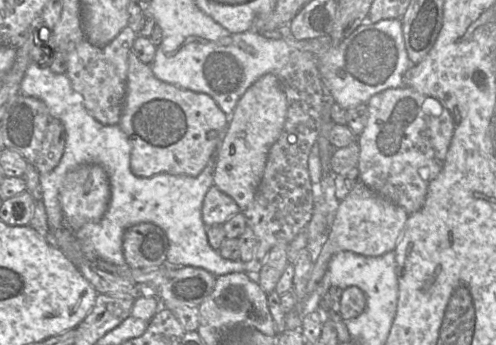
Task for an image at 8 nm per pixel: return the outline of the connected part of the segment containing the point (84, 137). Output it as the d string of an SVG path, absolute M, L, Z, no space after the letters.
M31 61L21 81L20 93L43 101L50 117L59 119L65 127L65 149L59 164L48 173L39 173L50 231L67 227L59 200L59 192L67 173L80 165L98 164L108 175L111 198L106 212L98 221L86 223L74 231L87 259L109 260L115 265L125 265L122 251L125 230L139 223L152 223L161 228L168 239L167 263L170 266L198 267L215 277L248 270L249 264L241 260L224 259L208 242L206 225L202 219L202 206L207 191L214 184L215 158L194 177L168 173L137 177L130 168L131 145L126 134L119 125L103 125L86 110L81 95L72 88L66 73L54 73L49 66L41 66Z

